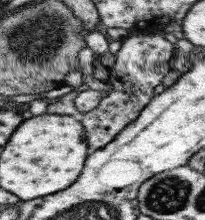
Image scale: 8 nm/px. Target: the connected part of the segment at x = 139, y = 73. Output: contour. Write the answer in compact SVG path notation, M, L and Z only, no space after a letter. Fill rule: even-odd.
M152 30L139 32L137 35L125 37L121 40L121 45L115 53L115 61L108 69L108 78L106 82L111 86L111 92L101 97L99 104L97 104L91 111L86 111L81 114L79 123L85 129L85 139L87 139L87 147L91 149L101 149L105 143L113 139L130 121L134 121L147 102L152 98L152 89L156 85L161 84L161 79L165 79L165 75L169 73L169 62L173 55L172 44L165 40L165 38L153 34Z

